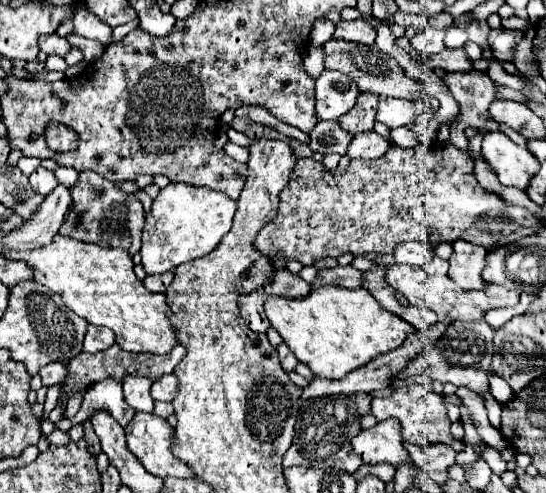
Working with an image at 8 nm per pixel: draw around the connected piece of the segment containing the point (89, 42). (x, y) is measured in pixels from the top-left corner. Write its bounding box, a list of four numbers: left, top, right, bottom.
[66,33,104,63]

